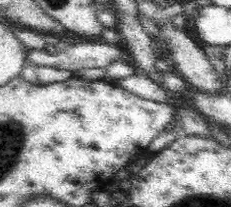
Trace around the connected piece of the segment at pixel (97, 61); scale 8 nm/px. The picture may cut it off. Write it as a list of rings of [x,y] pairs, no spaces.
[[[79,41],[61,47],[57,54],[51,54],[45,49],[29,49],[27,52],[27,64],[72,71],[105,68],[115,60],[131,61],[128,51],[119,44]]]

